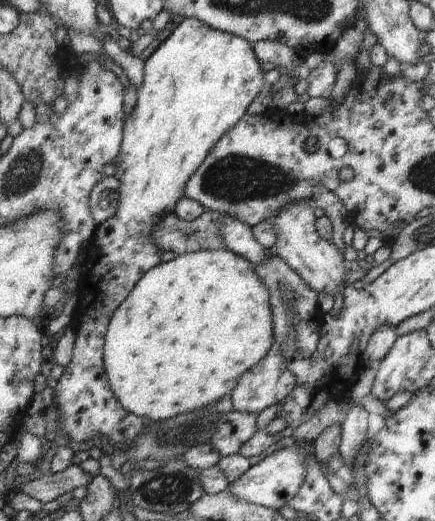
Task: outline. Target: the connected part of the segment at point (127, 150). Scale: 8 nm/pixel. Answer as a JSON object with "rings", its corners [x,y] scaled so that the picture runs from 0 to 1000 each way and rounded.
{"rings":[[[439,33],[423,35],[333,117],[331,152],[315,171],[313,202],[297,226],[287,226],[276,294],[257,309],[267,322],[262,340],[276,349],[260,374],[269,405],[218,436],[211,455],[195,466],[191,501],[182,509],[182,543],[172,549],[182,578],[159,624],[175,641],[175,653],[163,693],[143,706],[122,756],[138,797],[131,841],[143,850],[200,850],[232,841],[276,864],[313,846],[313,839],[359,823],[359,810],[299,793],[262,758],[239,708],[239,649],[257,603],[308,555],[310,541],[343,516],[372,505],[377,482],[359,470],[359,463],[349,463],[349,440],[377,413],[400,409],[405,390],[425,376],[423,359],[441,332],[451,332],[515,255],[524,255],[566,221],[575,198],[609,167],[607,136],[593,115],[572,79],[497,60]]]}

